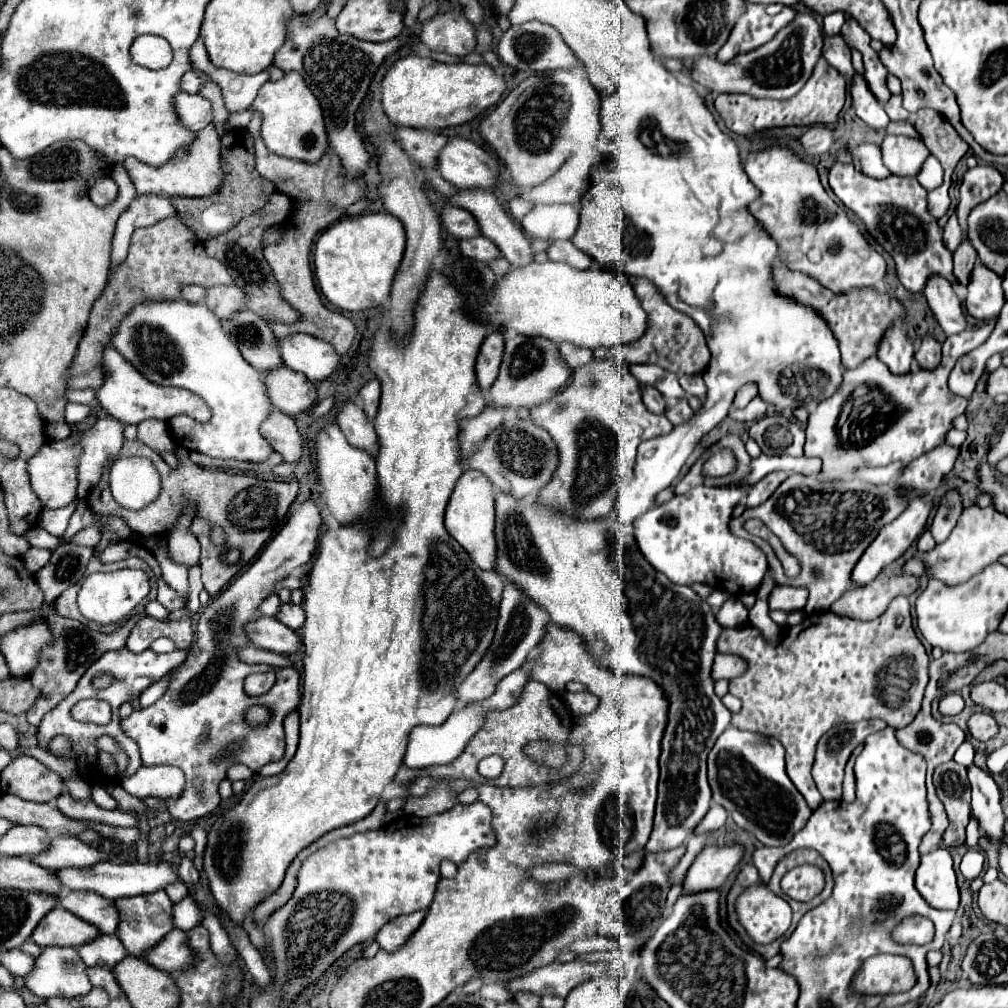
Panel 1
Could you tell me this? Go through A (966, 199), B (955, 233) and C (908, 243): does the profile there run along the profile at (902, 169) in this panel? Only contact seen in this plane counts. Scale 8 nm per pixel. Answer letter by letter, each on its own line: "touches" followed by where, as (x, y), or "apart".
A: apart
B: apart
C: touches (903, 176)

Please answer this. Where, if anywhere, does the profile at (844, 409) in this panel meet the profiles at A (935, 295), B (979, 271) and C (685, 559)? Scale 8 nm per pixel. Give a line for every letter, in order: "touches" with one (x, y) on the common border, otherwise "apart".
A: touches (958, 332)
B: touches (986, 321)
C: touches (818, 459)

